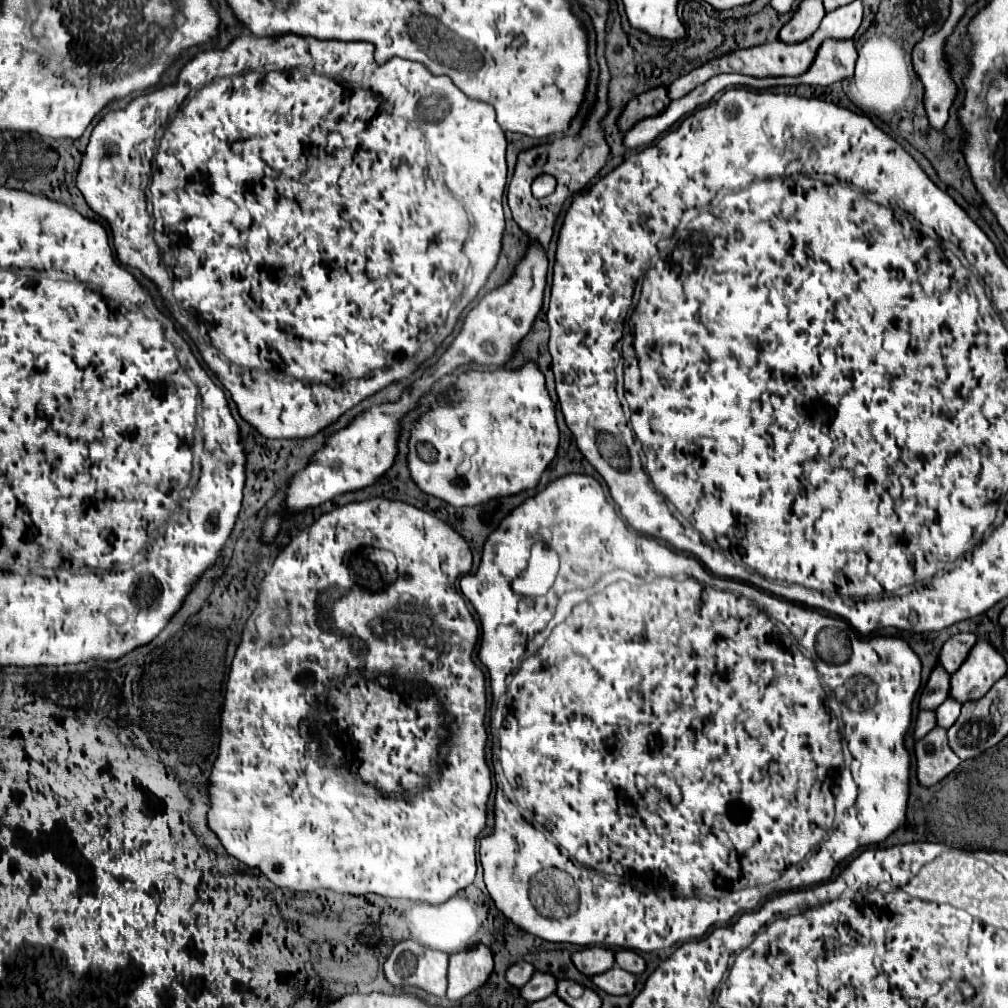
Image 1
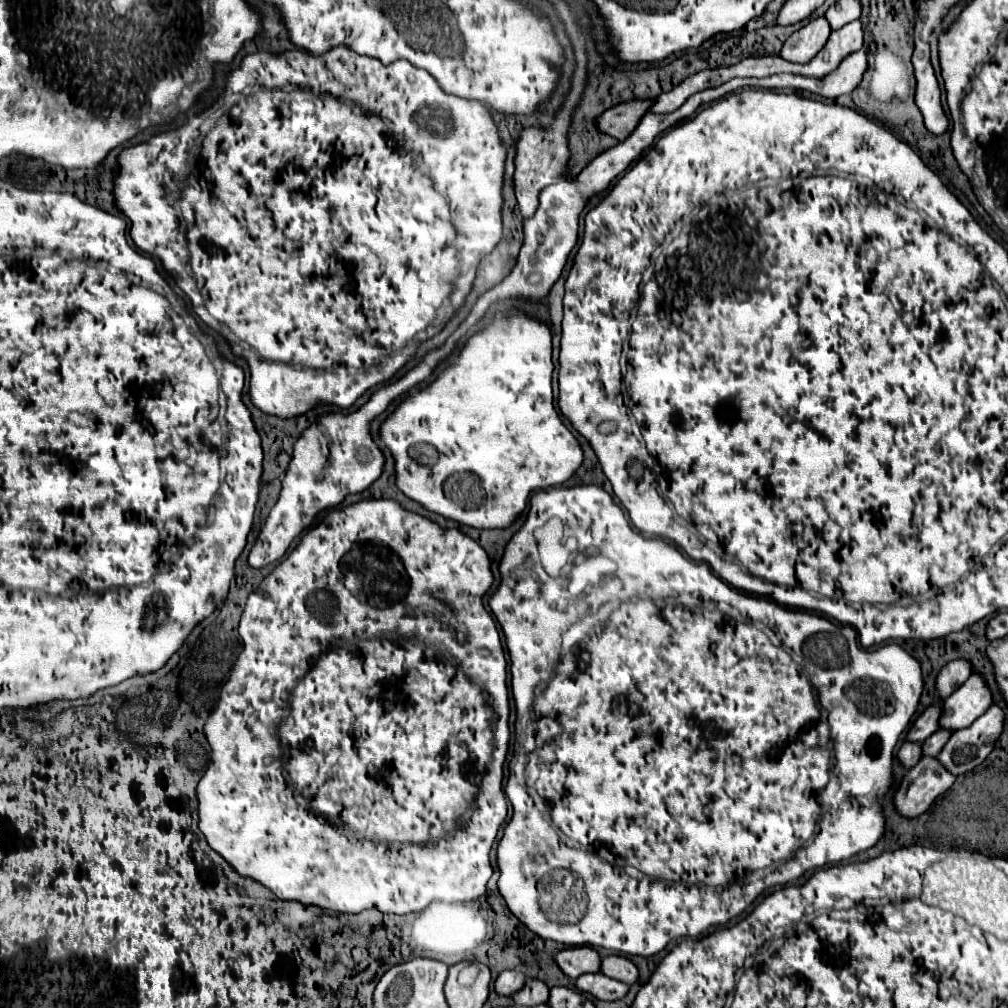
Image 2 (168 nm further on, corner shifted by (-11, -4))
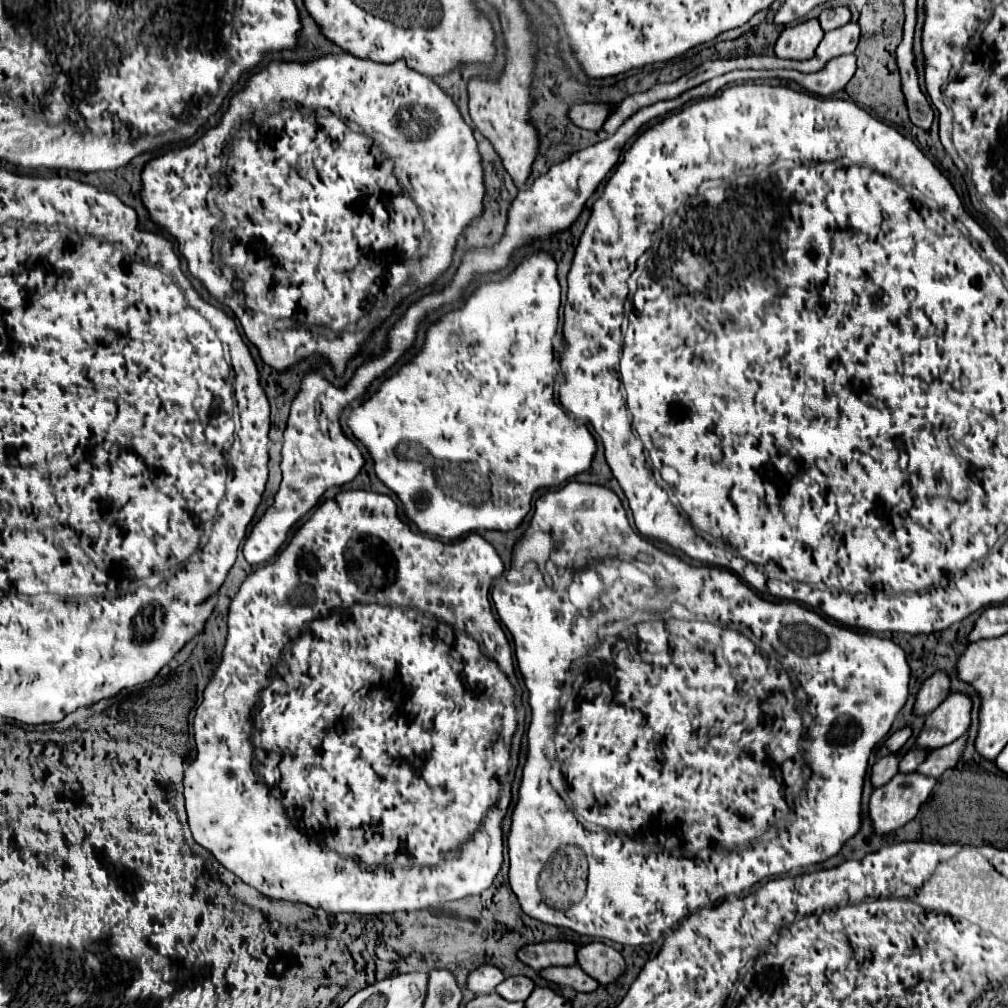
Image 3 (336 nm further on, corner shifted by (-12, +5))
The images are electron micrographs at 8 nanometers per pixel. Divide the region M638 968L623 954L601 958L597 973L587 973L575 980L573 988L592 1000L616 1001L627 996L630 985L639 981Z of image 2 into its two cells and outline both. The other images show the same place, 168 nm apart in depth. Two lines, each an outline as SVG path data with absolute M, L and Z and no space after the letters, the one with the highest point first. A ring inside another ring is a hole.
M614 952L613 955L601 958L598 972L630 987L630 985L639 981L638 970L628 956Z
M587 973L575 980L573 988L592 1000L616 1001L627 996L629 987L601 973Z

